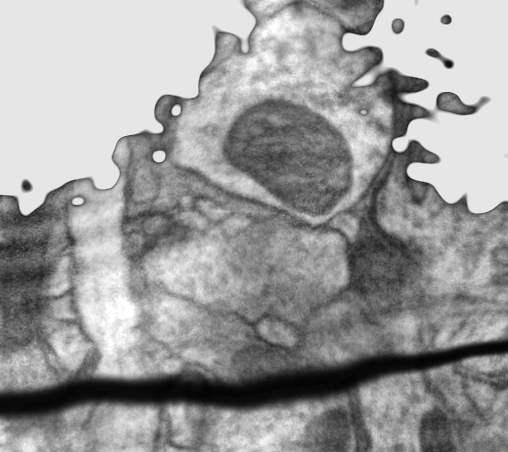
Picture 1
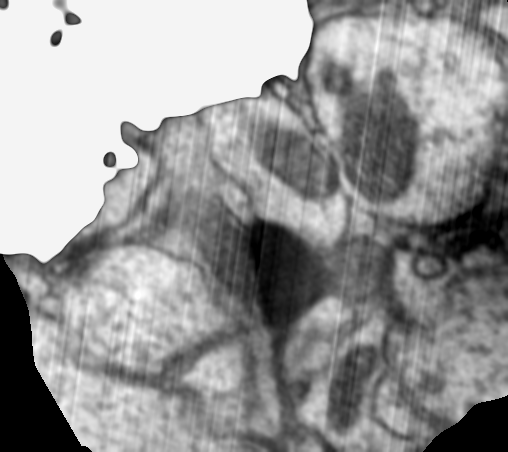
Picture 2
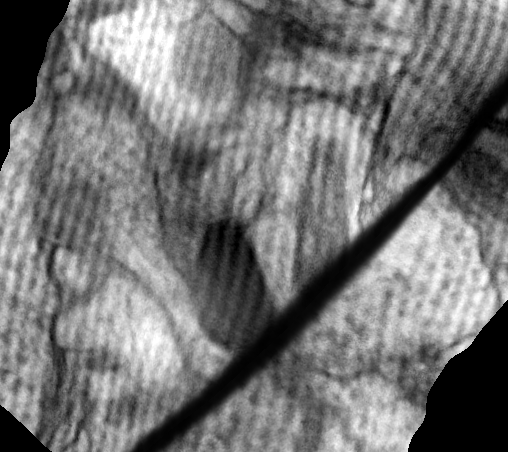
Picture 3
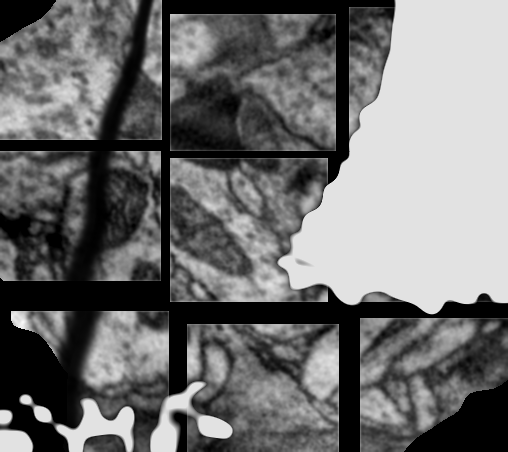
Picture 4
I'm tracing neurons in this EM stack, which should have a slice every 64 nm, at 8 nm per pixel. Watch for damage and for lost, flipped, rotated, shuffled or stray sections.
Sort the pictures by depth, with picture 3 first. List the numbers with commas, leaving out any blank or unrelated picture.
3, 4, 2, 1

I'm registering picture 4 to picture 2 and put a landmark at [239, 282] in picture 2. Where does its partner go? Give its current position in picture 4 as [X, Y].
[251, 115]

